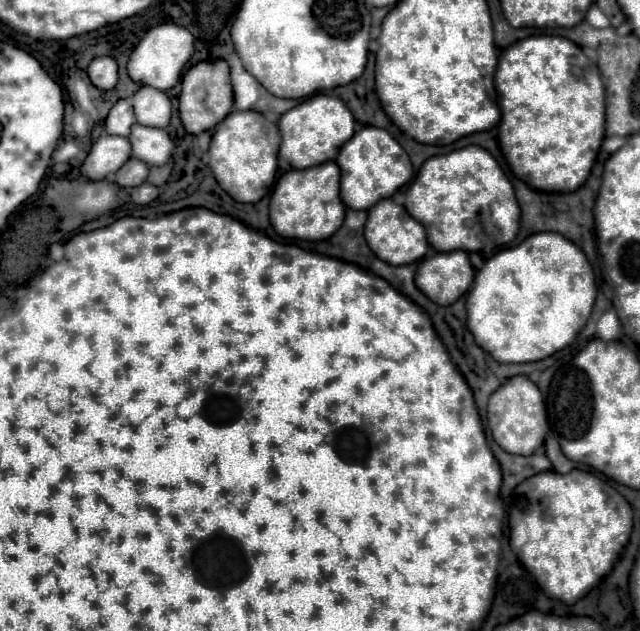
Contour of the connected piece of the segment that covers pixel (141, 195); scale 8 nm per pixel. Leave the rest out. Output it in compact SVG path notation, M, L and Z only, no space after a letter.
M145 182L145 184L141 184L141 186L137 186L137 188L131 190L131 200L135 204L149 204L157 196L159 196L159 188L153 186L153 184L149 184L149 182Z

